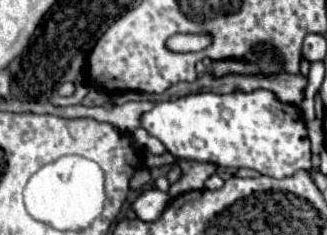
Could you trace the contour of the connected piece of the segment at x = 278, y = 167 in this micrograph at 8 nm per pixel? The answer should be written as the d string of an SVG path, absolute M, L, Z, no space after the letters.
M256 89L252 93L196 93L196 95L186 95L174 101L162 101L156 103L152 111L142 115L142 127L160 139L168 153L182 157L182 159L192 159L192 161L204 161L204 163L214 163L220 167L248 167L254 169L262 175L282 179L282 177L292 177L300 169L310 171L310 141L308 141L308 131L304 121L300 119L300 113L294 105L288 105L280 101L272 91L268 89Z

